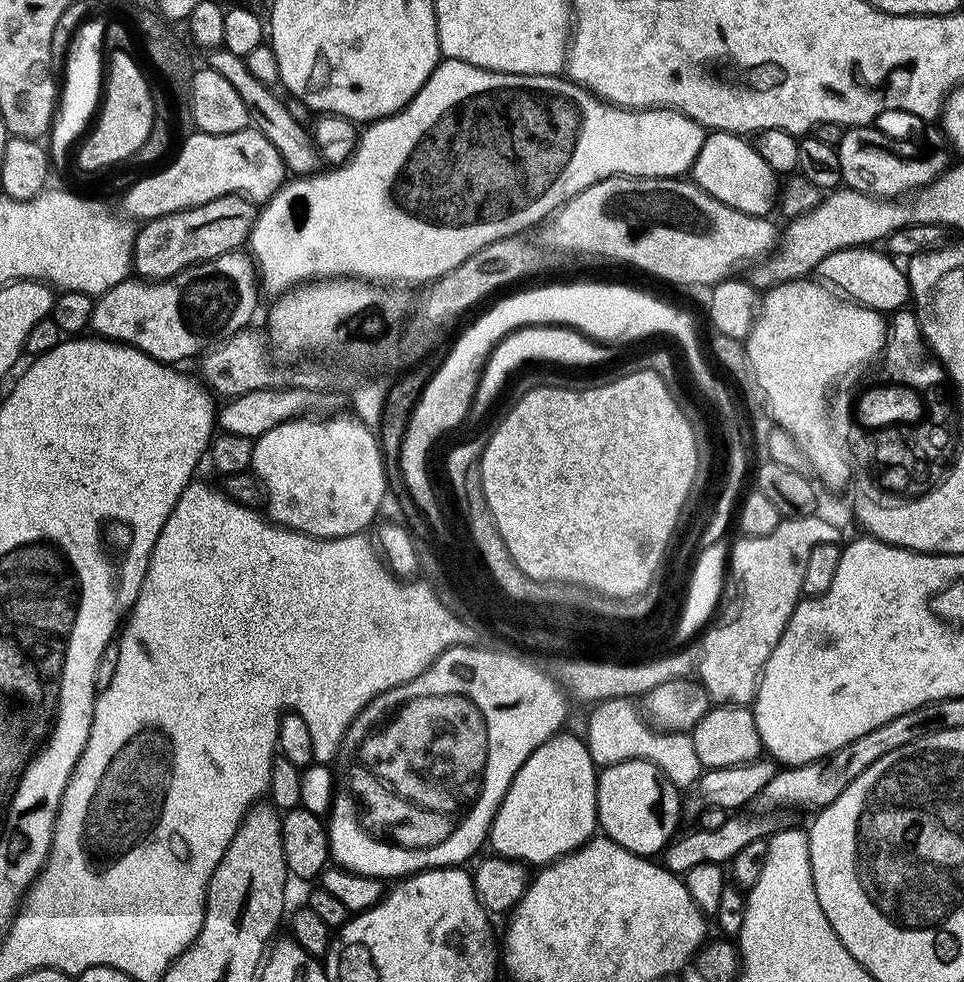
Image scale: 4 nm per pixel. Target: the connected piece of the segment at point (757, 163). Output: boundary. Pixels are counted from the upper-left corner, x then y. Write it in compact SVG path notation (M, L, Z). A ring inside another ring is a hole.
M709 131L702 142L702 150L698 150L698 158L692 164L690 173L691 183L697 184L706 194L718 198L718 202L726 202L734 210L751 216L767 217L768 211L775 209L778 204L778 173L766 166L762 154L751 143L748 144L743 135L734 132Z

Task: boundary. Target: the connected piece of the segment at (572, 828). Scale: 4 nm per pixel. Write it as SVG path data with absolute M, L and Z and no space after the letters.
M557 734L550 737L538 750L526 758L524 765L512 780L512 785L504 795L496 816L492 819L490 848L497 856L523 862L525 865L543 866L565 856L573 848L581 848L593 839L598 828L596 819L596 777L597 765L592 763L592 755L588 752L587 743L576 736Z

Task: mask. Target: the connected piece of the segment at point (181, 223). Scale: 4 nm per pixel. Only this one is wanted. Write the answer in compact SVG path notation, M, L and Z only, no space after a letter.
M245 196L214 198L202 206L171 212L139 225L132 251L135 275L142 280L165 280L198 262L243 249L258 215L258 208Z

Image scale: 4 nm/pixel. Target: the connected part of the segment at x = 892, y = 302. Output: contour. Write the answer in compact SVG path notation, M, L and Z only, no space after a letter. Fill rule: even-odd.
M861 246L859 248L843 248L837 252L832 252L814 270L815 275L819 277L825 285L831 286L837 293L843 294L847 299L861 304L863 308L873 308L875 312L881 314L891 314L900 311L910 300L910 289L908 287L908 278L903 267L900 268L895 259L884 250L879 250L872 246Z

